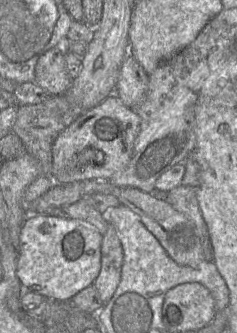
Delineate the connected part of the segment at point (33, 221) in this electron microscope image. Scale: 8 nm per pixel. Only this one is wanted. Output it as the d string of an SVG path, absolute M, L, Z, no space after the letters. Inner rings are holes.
M48 214L28 215L19 234L16 277L24 291L35 292L49 301L68 302L97 278L101 243L102 235L78 220Z

